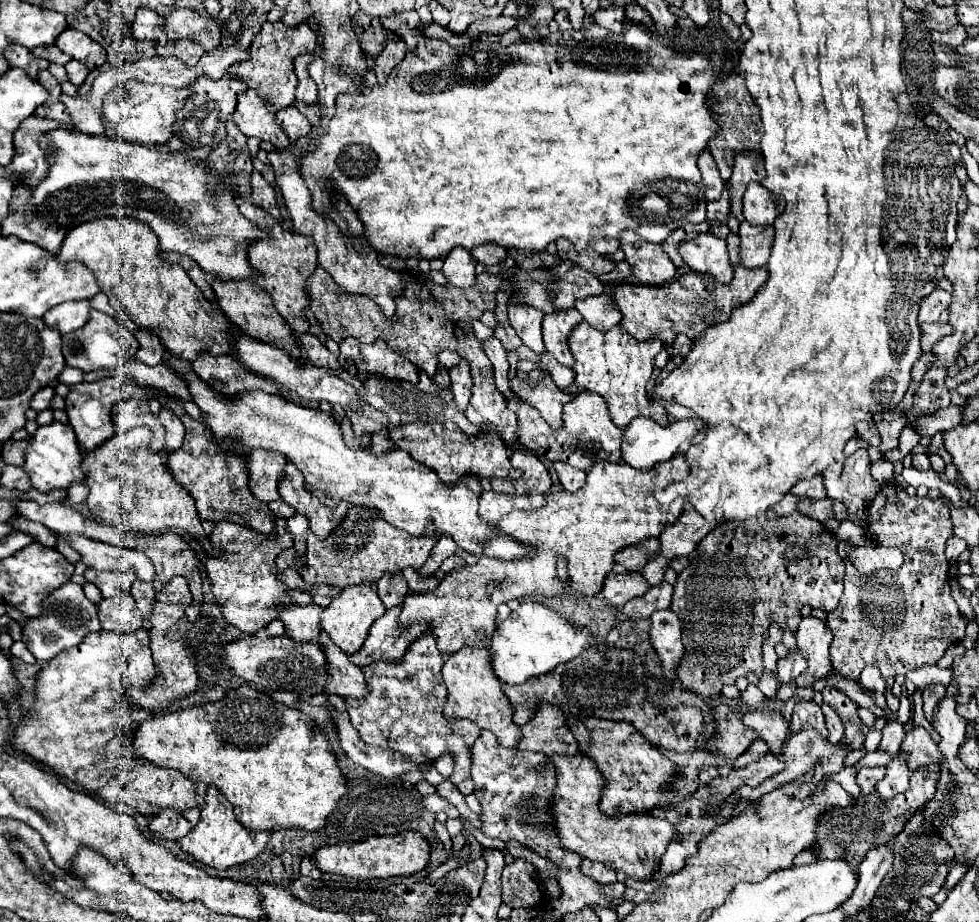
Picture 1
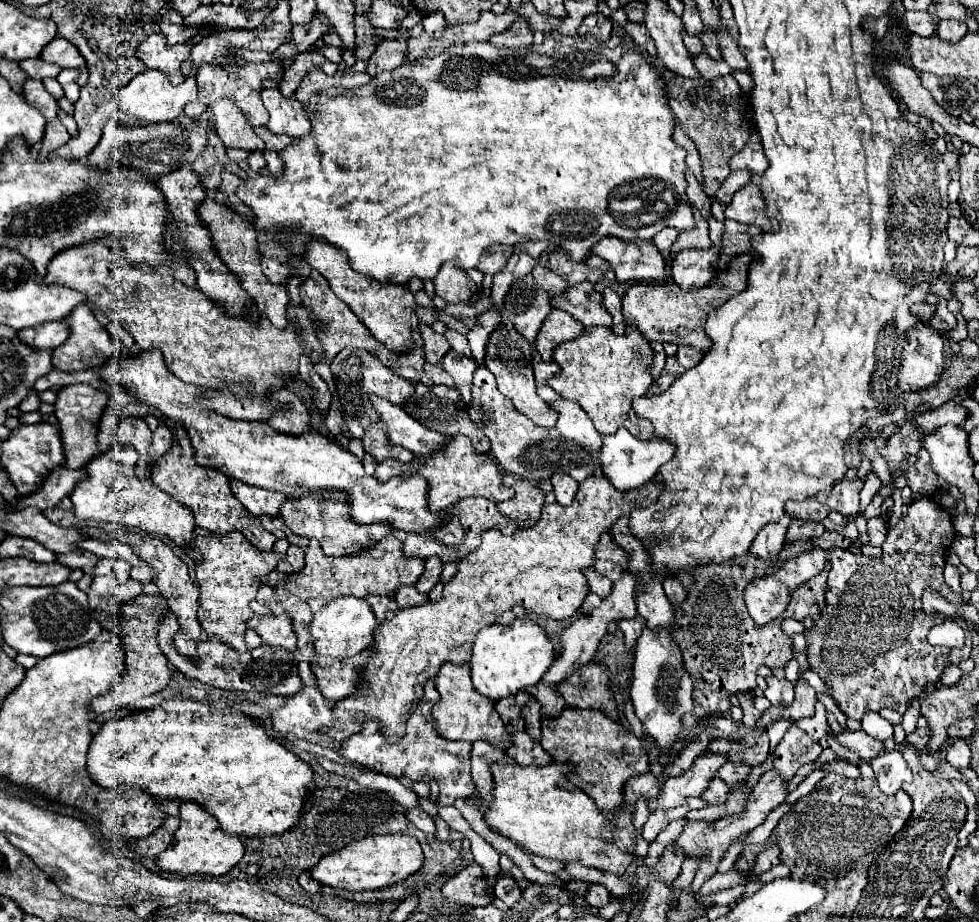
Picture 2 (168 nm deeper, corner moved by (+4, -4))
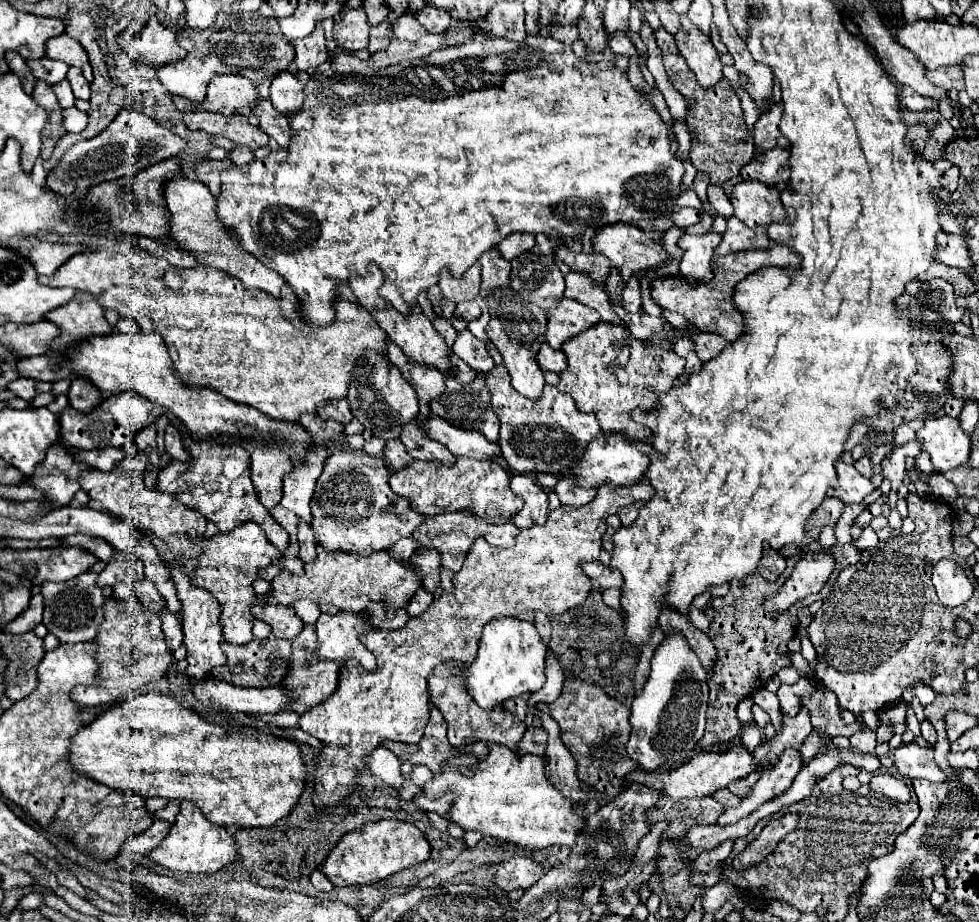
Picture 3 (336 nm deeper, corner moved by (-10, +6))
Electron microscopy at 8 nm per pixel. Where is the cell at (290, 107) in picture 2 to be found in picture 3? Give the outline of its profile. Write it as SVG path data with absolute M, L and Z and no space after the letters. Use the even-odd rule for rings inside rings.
M281 71L279 75L275 75L275 79L271 83L271 101L273 101L275 109L281 111L283 115L299 109L304 99L304 84L309 78L310 76L302 71L297 75L293 75L289 71Z

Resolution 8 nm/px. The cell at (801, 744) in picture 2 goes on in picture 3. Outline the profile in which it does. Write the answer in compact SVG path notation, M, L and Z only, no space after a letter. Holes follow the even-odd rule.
M785 751L783 759L779 759L779 763L763 773L759 777L759 781L755 783L751 795L747 795L737 807L725 807L725 811L719 815L719 825L733 825L739 819L751 815L753 811L757 811L765 801L771 801L773 797L785 793L795 775L801 771L801 757L797 751Z

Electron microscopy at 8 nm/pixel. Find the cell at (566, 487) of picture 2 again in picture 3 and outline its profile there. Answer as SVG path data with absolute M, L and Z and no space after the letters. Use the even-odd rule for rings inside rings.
M559 479L559 483L555 485L555 493L559 497L559 501L563 505L571 505L571 507L583 507L589 501L593 501L597 489L587 489L583 491L583 487L575 487L573 483L567 483L567 479Z

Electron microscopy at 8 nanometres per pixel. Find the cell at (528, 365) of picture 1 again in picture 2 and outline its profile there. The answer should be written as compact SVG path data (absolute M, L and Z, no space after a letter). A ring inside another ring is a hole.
M503 321L491 333L485 367L495 375L499 391L505 393L505 397L509 397L523 415L527 415L541 427L553 427L557 423L557 411L553 411L551 405L537 395L537 385L535 385L535 375L531 365L531 345L513 329L513 325L509 325L509 321Z

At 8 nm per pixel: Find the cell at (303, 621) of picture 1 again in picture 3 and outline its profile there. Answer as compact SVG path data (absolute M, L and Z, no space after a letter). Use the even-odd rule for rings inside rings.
M255 601L251 613L257 619L269 623L273 629L273 635L281 639L293 639L303 629L303 621L297 617L293 607L283 607L283 605L275 605L267 601Z

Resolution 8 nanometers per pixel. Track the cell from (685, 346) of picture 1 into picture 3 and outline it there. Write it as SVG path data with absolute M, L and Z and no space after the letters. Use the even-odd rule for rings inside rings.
M699 333L695 337L695 347L697 347L697 355L701 361L711 361L719 353L723 353L727 345L729 343L723 337L713 335L713 333Z

